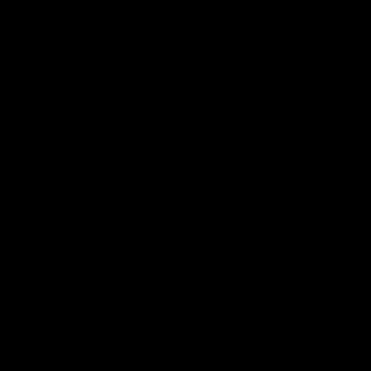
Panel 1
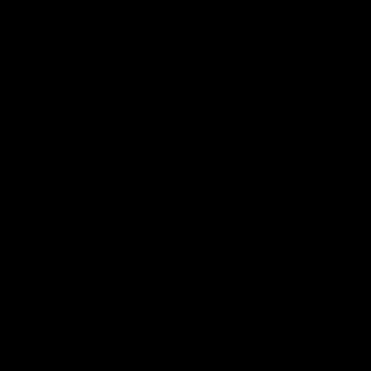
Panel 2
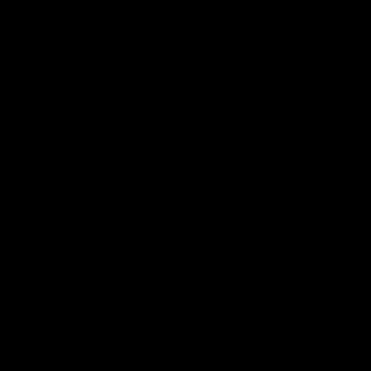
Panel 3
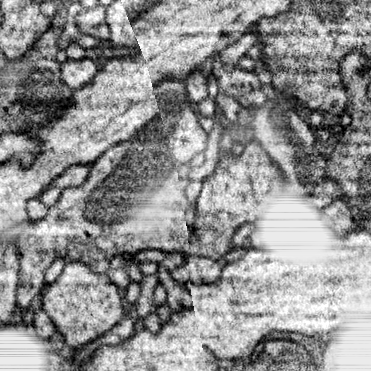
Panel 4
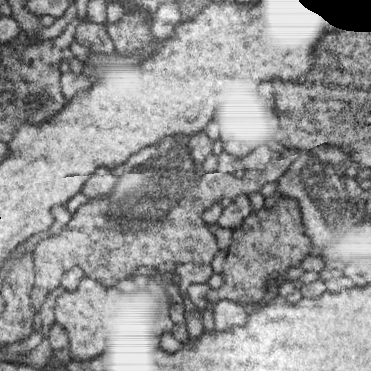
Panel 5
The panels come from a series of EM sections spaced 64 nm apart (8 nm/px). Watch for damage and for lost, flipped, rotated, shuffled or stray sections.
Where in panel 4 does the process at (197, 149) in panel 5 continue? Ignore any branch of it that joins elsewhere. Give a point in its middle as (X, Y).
(197, 91)

